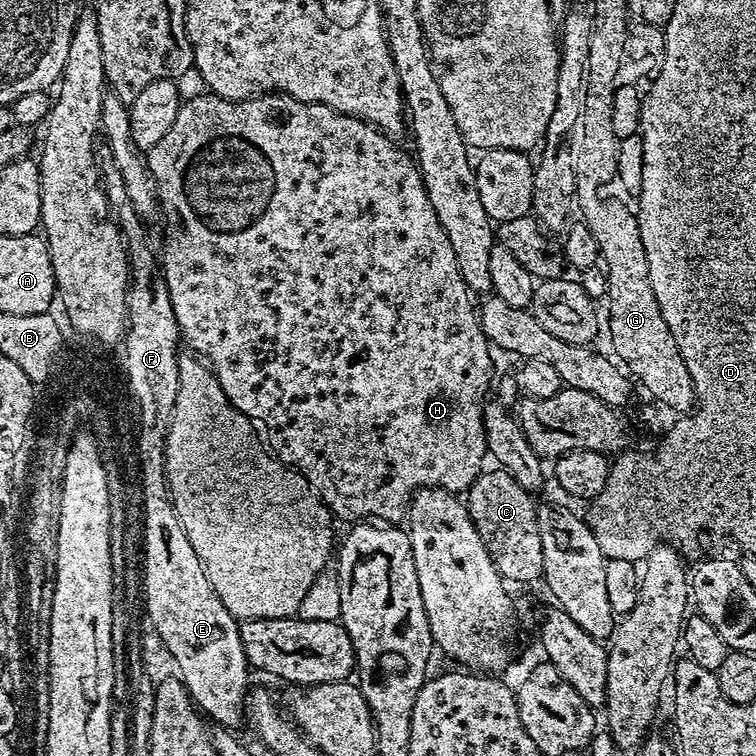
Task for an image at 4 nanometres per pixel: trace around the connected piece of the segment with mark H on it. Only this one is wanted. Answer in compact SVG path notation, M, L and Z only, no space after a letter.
M282 92L250 96L245 100L227 100L215 94L201 94L198 98L181 103L178 118L174 118L174 126L170 126L170 130L166 130L166 138L162 138L162 142L158 142L146 152L148 168L152 171L163 211L166 216L168 212L168 220L172 223L172 229L169 230L168 237L164 240L162 271L170 294L170 302L174 306L174 318L180 327L183 343L185 345L188 343L192 347L189 349L195 355L207 361L212 372L218 378L226 398L238 411L243 412L253 421L261 422L260 420L264 420L262 432L272 455L288 467L301 472L308 479L308 484L312 489L319 494L320 500L328 507L333 517L340 519L341 516L342 519L348 520L347 522L360 522L365 518L375 518L380 522L403 521L413 496L422 488L445 488L447 492L467 493L485 467L484 460L486 461L488 456L482 410L486 403L486 397L489 395L489 393L487 394L488 383L491 385L494 380L494 375L492 376L493 349L480 325L477 305L458 270L458 262L454 258L454 246L450 246L450 238L446 238L446 230L442 230L442 222L438 222L438 214L434 214L434 206L430 206L430 198L426 194L424 179L420 177L420 169L415 159L409 153L407 156L392 140L395 139L391 135L381 132L376 125L369 124L368 121L359 116L348 116L347 113L339 112L326 104L307 104L293 96L286 96Z

